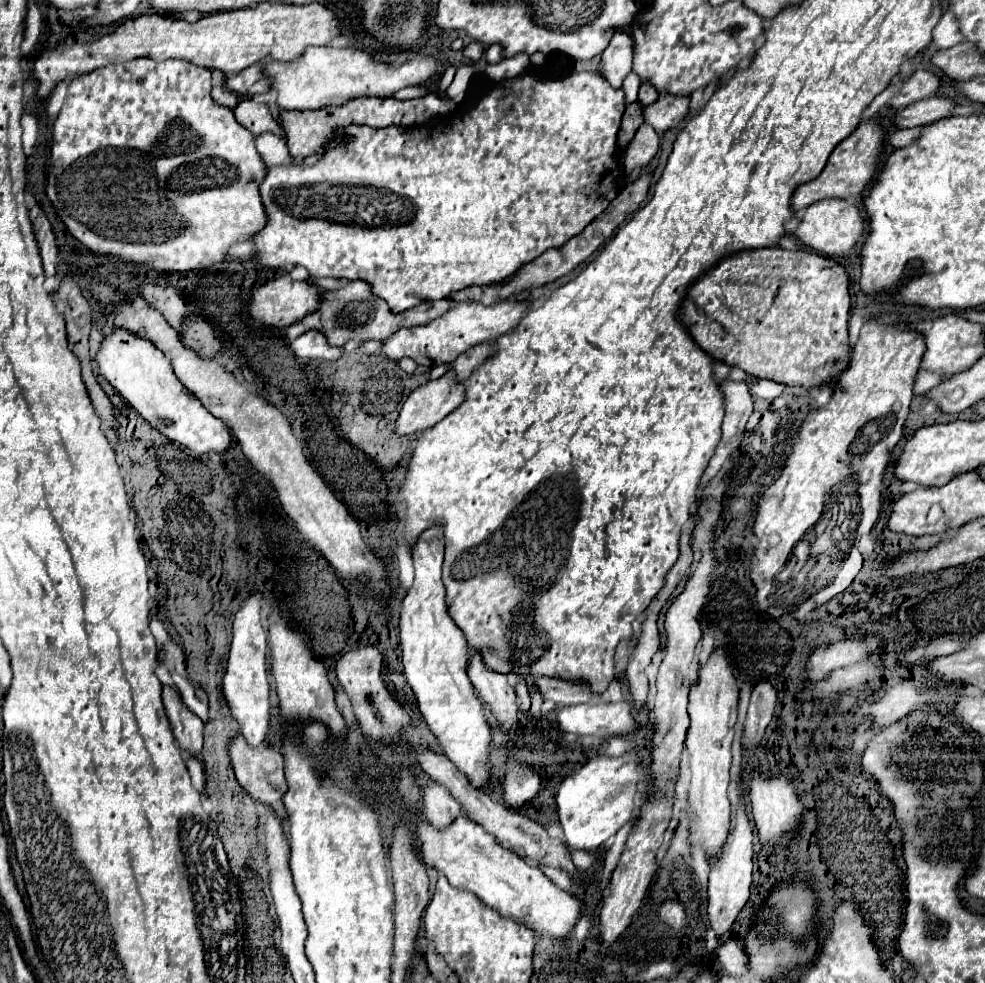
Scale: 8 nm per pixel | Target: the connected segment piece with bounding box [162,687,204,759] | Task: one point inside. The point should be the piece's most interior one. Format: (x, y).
(188, 730)

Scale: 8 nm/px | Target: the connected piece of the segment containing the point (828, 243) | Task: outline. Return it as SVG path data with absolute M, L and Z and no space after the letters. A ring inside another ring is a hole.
M824 199L824 201L810 205L802 213L800 225L792 235L802 245L806 245L822 255L834 257L834 255L848 253L856 245L856 241L862 237L862 233L864 233L864 217L862 217L862 209L858 205L854 205L846 199L830 199L830 201Z

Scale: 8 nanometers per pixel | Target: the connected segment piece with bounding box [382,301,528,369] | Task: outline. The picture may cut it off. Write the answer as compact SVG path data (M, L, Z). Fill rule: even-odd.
M518 301L496 303L496 307L484 307L480 303L452 303L452 307L444 315L436 317L434 321L396 331L390 339L382 343L382 355L392 361L410 357L420 367L428 367L428 369L440 363L450 363L460 353L468 351L468 347L474 347L476 343L484 343L484 341L496 341L498 335L512 331L520 323L526 309L528 305Z

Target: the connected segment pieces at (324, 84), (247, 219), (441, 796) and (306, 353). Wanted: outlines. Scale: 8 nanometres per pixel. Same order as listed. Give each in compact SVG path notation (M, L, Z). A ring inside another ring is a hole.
M308 47L300 59L296 61L266 61L262 67L262 73L270 79L270 89L278 91L276 97L276 105L280 111L306 111L306 109L320 109L324 105L344 105L346 101L354 99L354 97L390 97L392 93L410 87L410 85L422 85L426 81L430 81L434 77L434 73L442 73L444 65L440 65L434 57L430 55L414 55L410 57L406 63L402 63L400 67L394 65L386 65L378 59L374 59L372 55L368 55L362 49L334 49L334 47Z
M132 59L128 63L96 69L92 71L92 75L84 75L70 83L66 101L58 113L58 119L54 121L46 195L58 219L64 223L66 231L74 239L78 239L88 251L92 251L94 255L110 255L126 263L144 263L156 271L190 271L224 261L232 245L250 239L256 231L264 227L266 211L258 193L258 185L260 179L264 179L266 165L260 159L258 151L254 149L254 135L234 119L232 109L216 105L210 97L210 91L212 91L212 73L184 59L168 59L160 63L152 59Z
M434 781L422 787L422 805L426 819L434 827L446 827L446 823L450 823L460 815L460 805L452 797L452 793L444 785Z
M306 331L290 343L290 349L300 359L318 359L318 361L336 361L342 355L342 349L328 347L324 335L318 331Z

